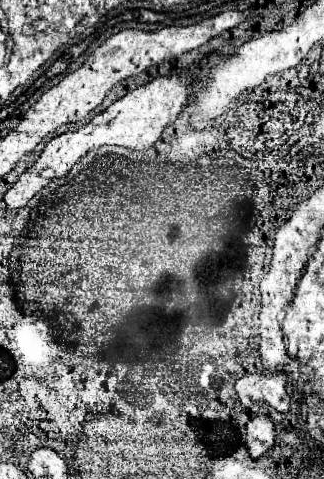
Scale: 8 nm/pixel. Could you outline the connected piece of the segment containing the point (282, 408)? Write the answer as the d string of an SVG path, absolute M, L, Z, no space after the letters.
M245 375L235 383L235 393L239 401L249 407L251 403L267 403L279 413L289 411L289 395L285 391L287 375Z

